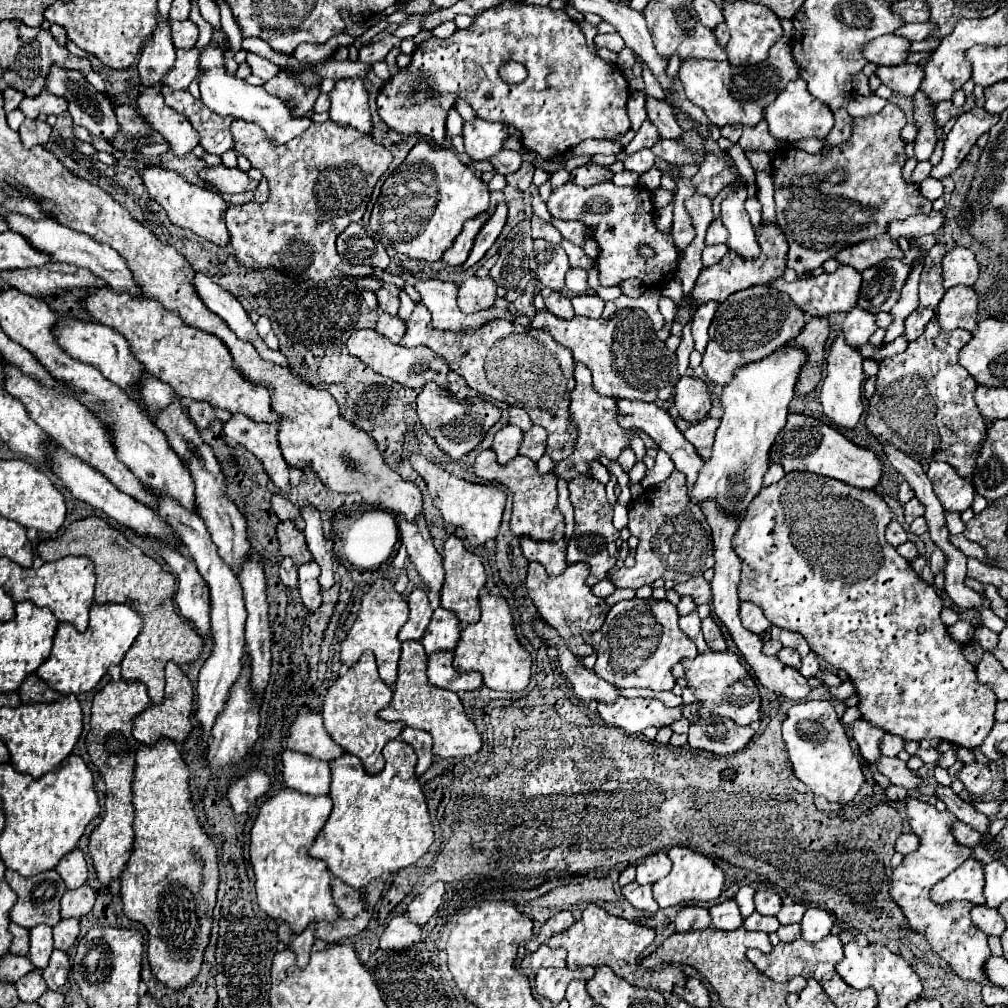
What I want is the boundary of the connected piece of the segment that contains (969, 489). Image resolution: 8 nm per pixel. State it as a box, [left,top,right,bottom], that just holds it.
[927,462,975,512]

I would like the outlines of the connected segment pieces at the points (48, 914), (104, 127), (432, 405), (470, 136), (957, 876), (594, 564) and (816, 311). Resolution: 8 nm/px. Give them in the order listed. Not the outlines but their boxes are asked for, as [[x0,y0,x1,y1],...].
[[5,870,67,930],[47,66,119,142],[417,382,507,458],[463,118,507,160],[931,858,985,904],[567,474,619,586],[769,266,861,316]]

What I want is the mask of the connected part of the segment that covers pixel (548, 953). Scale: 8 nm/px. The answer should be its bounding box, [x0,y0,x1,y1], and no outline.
[521,944,567,970]

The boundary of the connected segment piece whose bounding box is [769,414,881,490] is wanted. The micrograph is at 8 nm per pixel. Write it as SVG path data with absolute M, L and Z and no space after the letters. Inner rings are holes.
M789 414L787 424L777 436L769 456L771 456L771 462L783 464L785 472L807 470L821 476L835 478L839 482L845 482L861 490L873 490L881 480L881 460L873 450L857 446L833 426L803 414Z

